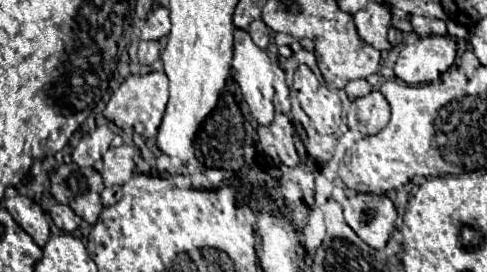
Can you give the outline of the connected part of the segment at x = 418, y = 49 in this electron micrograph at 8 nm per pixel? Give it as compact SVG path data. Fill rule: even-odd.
M419 37L401 47L393 73L407 85L437 81L453 65L455 47L449 37Z

